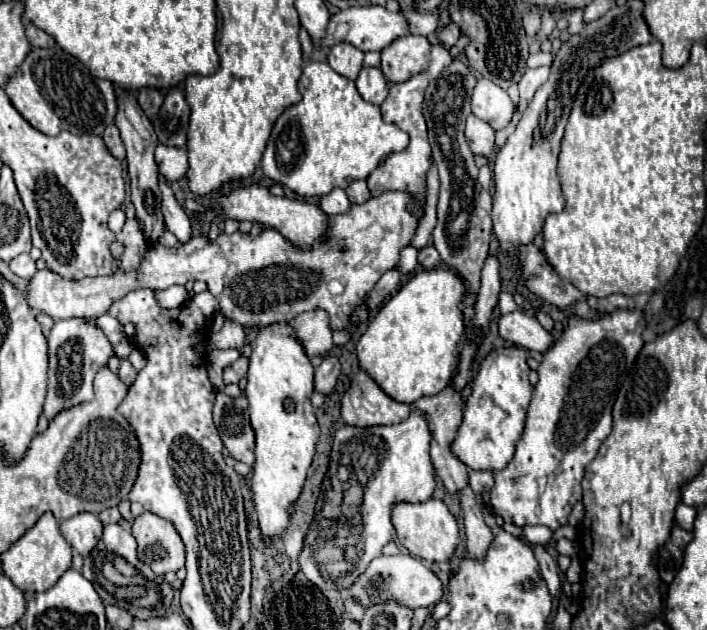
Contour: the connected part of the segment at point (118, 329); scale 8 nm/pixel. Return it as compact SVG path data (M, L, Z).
M104 313L104 315L94 317L92 321L94 321L94 325L98 325L98 329L102 329L102 331L106 333L106 337L108 337L108 341L110 341L112 345L116 345L116 343L122 341L122 337L124 337L124 327L122 327L120 321L114 319L112 315Z

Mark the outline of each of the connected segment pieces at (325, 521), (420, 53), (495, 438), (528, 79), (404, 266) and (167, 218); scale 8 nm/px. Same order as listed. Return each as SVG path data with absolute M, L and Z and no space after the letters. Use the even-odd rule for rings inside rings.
M414 409L404 423L386 425L386 427L342 427L334 435L334 445L330 453L330 469L326 475L324 499L320 493L316 517L310 525L310 531L304 539L304 551L300 553L300 567L304 575L318 585L320 589L346 589L366 567L368 563L382 555L382 547L394 537L394 527L390 523L390 509L394 503L422 503L428 501L436 489L436 473L430 459L430 429L424 419L424 413ZM346 505L346 523L338 521L336 513Z
M406 35L392 41L382 53L380 71L392 83L402 83L424 71L430 61L430 43L420 35Z
M522 347L492 349L480 363L480 369L472 381L472 393L464 407L464 419L454 439L454 455L470 469L504 469L512 455L526 423L528 405L534 387L528 381L530 367L526 363L526 351Z
M538 67L538 69L528 69L522 77L522 81L518 83L518 89L520 89L520 105L518 105L518 111L522 113L522 109L532 101L534 93L538 87L542 87L546 81L548 81L548 75L550 75L550 67Z
M404 247L402 249L402 253L400 253L400 271L402 273L412 273L414 269L416 269L416 265L418 265L418 261L416 261L416 255L418 255L418 251L414 249L414 247Z
M160 177L160 195L162 195L162 215L164 215L164 225L176 235L176 239L190 239L192 231L190 231L190 219L184 213L182 205L178 205L178 201L174 199L172 189L166 185L164 177Z

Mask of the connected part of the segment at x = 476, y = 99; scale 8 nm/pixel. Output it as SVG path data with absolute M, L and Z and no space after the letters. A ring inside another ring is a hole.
M480 77L472 91L472 113L488 121L498 131L510 123L514 115L514 103L502 87Z

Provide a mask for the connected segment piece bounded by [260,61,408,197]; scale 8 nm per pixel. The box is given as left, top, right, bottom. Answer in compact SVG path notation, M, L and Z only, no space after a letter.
M310 61L308 65L304 65L302 75L298 79L298 89L302 93L302 101L288 107L278 117L260 163L264 175L280 183L282 187L292 189L302 197L322 197L330 193L334 187L344 189L354 179L366 179L388 153L406 149L408 135L396 125L384 123L380 107L366 103L356 91L354 81L336 73L328 63Z

